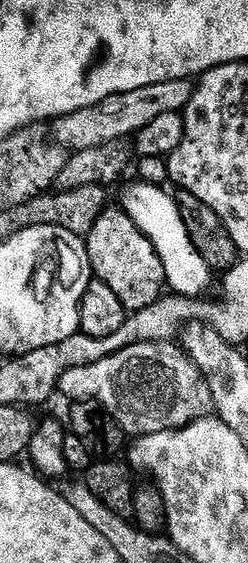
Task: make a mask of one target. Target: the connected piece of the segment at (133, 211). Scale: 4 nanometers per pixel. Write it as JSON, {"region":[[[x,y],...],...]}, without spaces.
{"region":[[[135,181],[122,187],[117,203],[135,223],[137,229],[152,243],[153,250],[159,255],[166,286],[174,294],[185,297],[204,296],[211,285],[211,270],[207,263],[199,258],[184,224],[183,211],[179,209],[176,201],[165,190],[151,183]]]}

